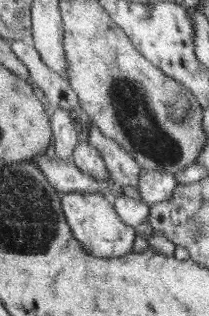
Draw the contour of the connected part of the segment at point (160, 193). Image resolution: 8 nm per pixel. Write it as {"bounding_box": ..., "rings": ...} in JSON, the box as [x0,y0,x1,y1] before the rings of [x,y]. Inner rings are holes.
{"bounding_box":[137,170,177,205],"rings":[[[141,170],[141,184],[137,187],[141,198],[150,205],[163,202],[171,198],[177,181],[171,173],[163,171]]]}

